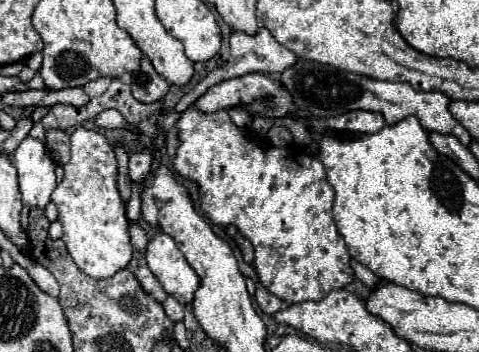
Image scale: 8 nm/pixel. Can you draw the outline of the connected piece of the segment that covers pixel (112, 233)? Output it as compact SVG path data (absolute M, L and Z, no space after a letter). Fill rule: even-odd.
M77 128L71 134L71 160L63 166L65 176L57 184L57 188L51 194L51 200L55 202L59 210L59 222L63 224L63 242L67 244L67 250L75 264L91 278L111 278L115 272L123 270L131 260L131 244L129 244L129 232L127 232L127 216L125 206L121 202L119 190L117 190L117 160L111 144L95 130Z

